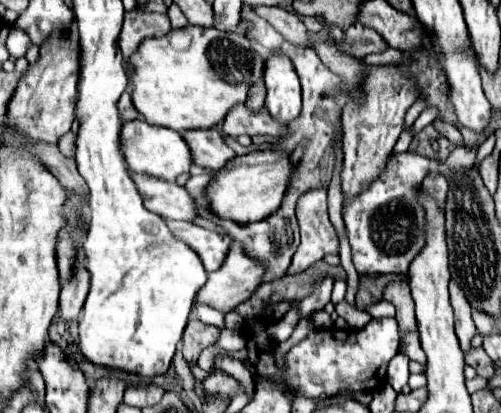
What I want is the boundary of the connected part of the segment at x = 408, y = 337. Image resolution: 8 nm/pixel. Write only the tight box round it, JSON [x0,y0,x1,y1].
[403,331,425,365]

